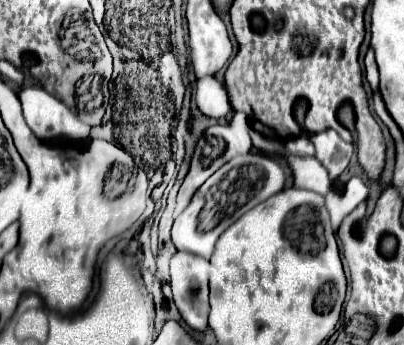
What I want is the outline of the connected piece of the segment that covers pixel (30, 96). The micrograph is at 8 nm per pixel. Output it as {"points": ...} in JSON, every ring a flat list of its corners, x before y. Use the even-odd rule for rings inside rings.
{"points":[[22,88,18,96,22,102,24,120,40,140,50,140,58,136,70,140,88,138,90,126,80,122,66,104,62,104,56,96,48,94,44,88]]}

